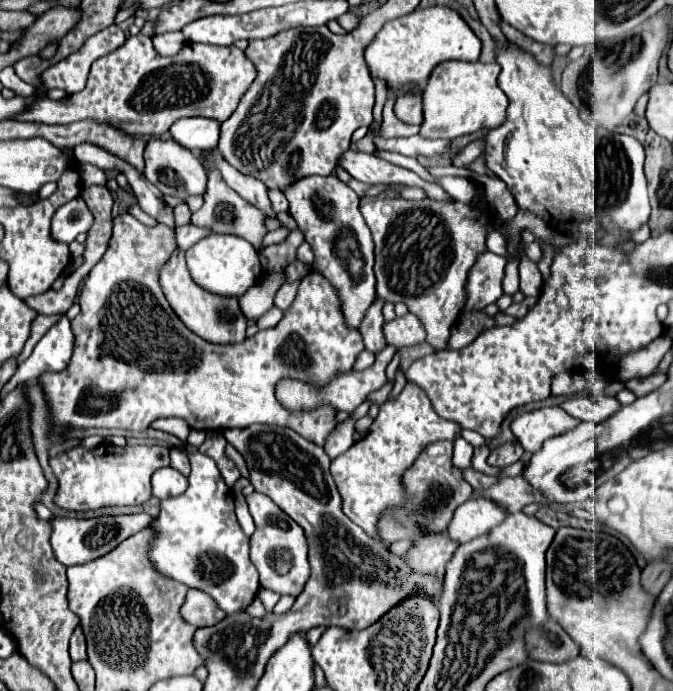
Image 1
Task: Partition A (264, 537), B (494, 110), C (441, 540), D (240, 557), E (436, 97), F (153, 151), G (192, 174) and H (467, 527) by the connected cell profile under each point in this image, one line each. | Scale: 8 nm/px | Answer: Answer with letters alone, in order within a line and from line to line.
A
B E
C
D
F G
H

